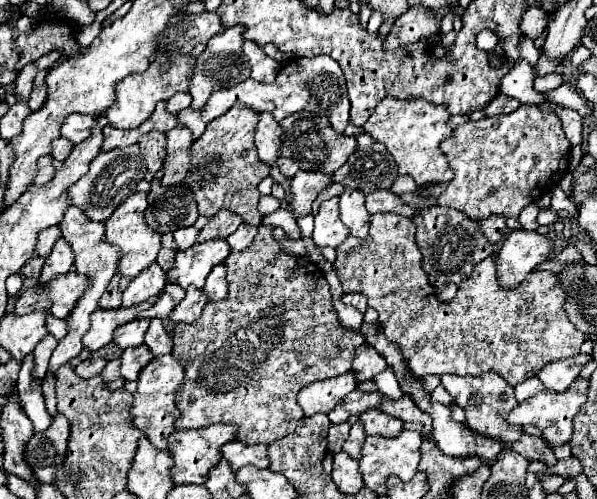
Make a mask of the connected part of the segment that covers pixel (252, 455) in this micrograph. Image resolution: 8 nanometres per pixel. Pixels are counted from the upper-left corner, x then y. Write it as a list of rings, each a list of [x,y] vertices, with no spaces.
[[[231,440],[221,448],[221,456],[223,456],[223,460],[227,460],[231,464],[233,472],[239,470],[241,466],[247,466],[247,464],[253,464],[257,468],[269,466],[267,446],[261,446],[261,444],[247,446],[247,444],[241,444],[237,440]]]

